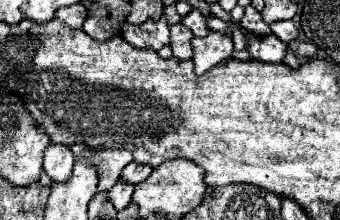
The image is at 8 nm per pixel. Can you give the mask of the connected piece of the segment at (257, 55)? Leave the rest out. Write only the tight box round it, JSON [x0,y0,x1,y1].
[248,35,288,63]

